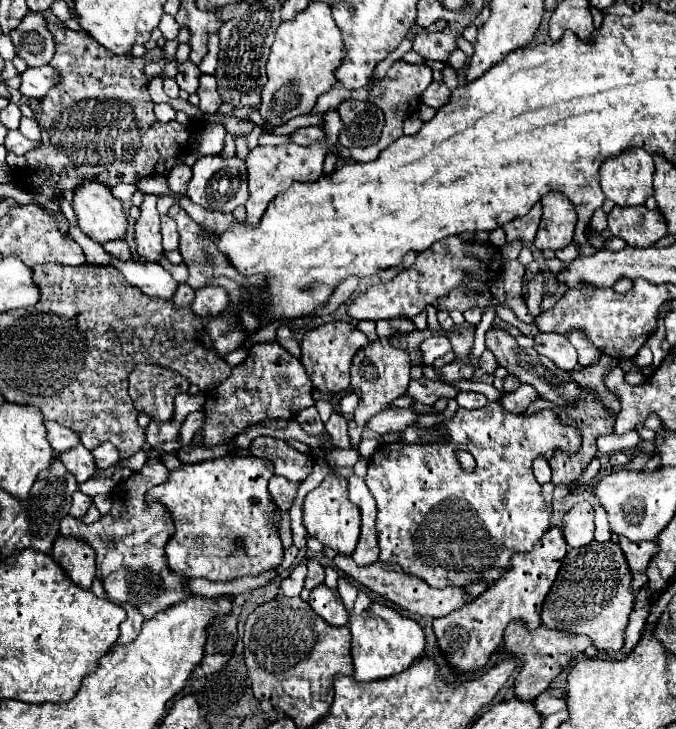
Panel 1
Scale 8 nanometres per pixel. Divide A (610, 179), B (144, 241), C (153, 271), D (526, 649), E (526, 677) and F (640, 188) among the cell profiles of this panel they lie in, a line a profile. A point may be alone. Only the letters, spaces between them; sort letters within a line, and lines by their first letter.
A F
B
C
D E

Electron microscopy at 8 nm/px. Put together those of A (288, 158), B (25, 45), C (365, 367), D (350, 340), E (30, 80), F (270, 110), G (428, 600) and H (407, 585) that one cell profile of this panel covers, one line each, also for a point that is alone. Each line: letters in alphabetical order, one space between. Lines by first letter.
A
B
C
D
E
F
G H

